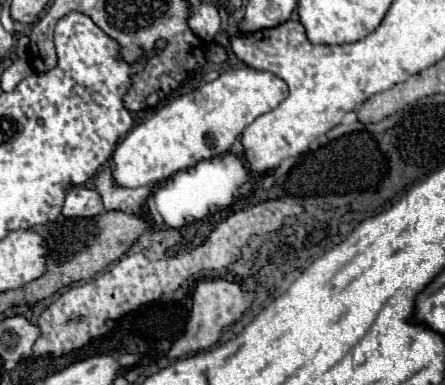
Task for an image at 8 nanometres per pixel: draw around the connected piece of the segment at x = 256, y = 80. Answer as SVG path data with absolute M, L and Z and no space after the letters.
M247 66L227 70L217 80L205 82L171 100L149 120L135 126L113 152L113 178L125 188L153 186L179 170L187 170L201 160L223 154L255 118L277 108L287 94L289 88L273 72Z

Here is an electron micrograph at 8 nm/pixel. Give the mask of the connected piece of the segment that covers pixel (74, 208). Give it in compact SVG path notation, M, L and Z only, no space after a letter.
M75 186L75 188L71 188L71 190L67 192L67 196L65 196L63 214L65 214L67 218L91 218L91 216L101 214L103 210L105 210L105 208L103 208L101 196L99 196L95 190Z

